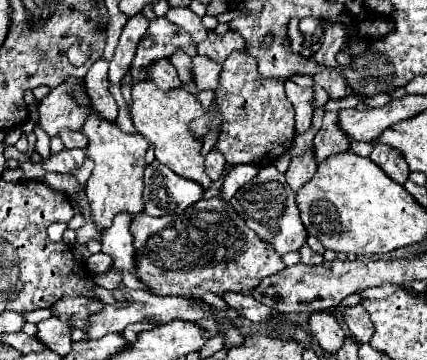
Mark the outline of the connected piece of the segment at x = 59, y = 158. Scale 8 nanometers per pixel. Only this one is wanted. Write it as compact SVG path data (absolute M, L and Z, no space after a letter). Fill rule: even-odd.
M74 149L74 151L60 151L56 155L50 155L46 161L42 161L46 171L58 171L58 173L70 173L72 169L78 169L84 163L84 151Z

